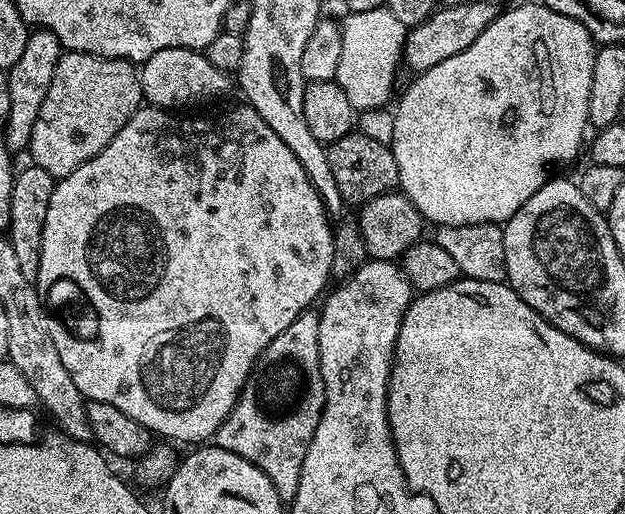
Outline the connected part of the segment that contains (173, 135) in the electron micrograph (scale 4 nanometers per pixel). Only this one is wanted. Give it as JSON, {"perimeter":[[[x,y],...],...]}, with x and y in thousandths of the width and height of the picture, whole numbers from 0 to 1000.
{"perimeter":[[[243,206],[221,210],[218,222],[197,245],[197,253],[190,253],[190,261],[184,261],[184,268],[178,268],[178,276],[171,276],[171,284],[165,284],[165,292],[158,292],[158,300],[152,300],[152,307],[133,315],[133,323],[114,331],[114,339],[96,344],[86,356],[82,401],[75,401],[75,432],[69,432],[69,479],[62,494],[59,570],[66,576],[72,607],[78,613],[82,658],[88,665],[88,681],[94,681],[94,696],[101,696],[101,712],[107,712],[107,728],[114,728],[120,751],[126,751],[138,780],[171,782],[178,790],[197,798],[197,805],[203,805],[203,813],[216,813],[216,821],[222,821],[226,831],[243,840],[246,850],[262,852],[270,860],[291,856],[293,862],[302,864],[301,868],[315,868],[323,860],[339,858],[350,829],[357,829],[363,805],[373,796],[379,768],[386,765],[386,753],[390,751],[398,726],[405,722],[414,689],[421,689],[424,675],[440,658],[446,658],[446,650],[453,650],[453,642],[459,642],[459,634],[466,634],[466,626],[472,626],[472,619],[478,619],[482,607],[493,607],[502,597],[501,582],[507,574],[512,578],[522,566],[520,551],[528,551],[530,545],[534,438],[530,434],[528,414],[520,409],[520,395],[510,385],[504,362],[498,362],[498,346],[491,346],[491,331],[485,331],[478,307],[472,307],[472,300],[466,300],[466,284],[459,284],[459,276],[453,276],[453,268],[446,268],[446,261],[440,261],[440,253],[434,253],[434,245],[427,245],[427,237],[421,237],[421,230],[414,230],[408,212],[397,206],[384,208],[373,210],[368,218],[344,228],[342,233],[301,233],[296,222],[278,222],[262,210]]]}

